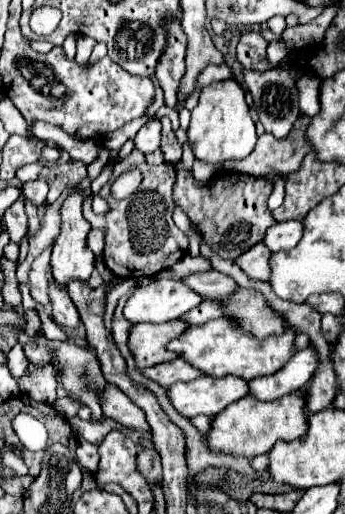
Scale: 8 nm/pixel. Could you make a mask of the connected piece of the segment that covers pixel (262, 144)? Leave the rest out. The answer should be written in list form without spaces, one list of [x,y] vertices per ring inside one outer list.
[[[309,116],[299,118],[285,140],[277,140],[271,134],[261,134],[256,142],[255,150],[241,162],[225,162],[223,168],[239,174],[265,176],[265,174],[289,174],[301,166],[301,160],[311,150],[311,142],[307,142],[305,130],[311,122]]]

